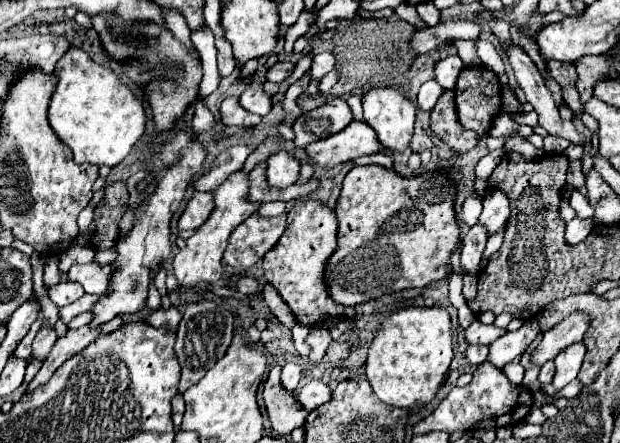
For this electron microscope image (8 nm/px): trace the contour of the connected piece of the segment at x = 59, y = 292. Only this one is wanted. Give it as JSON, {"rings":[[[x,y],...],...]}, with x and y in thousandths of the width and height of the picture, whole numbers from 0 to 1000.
{"rings":[[[97,637],[97,641],[90,641],[90,646],[84,646],[77,655],[77,668],[94,695],[100,695],[100,691],[116,686],[126,673],[132,673],[135,668],[135,650],[129,641],[123,641],[123,637]]]}

